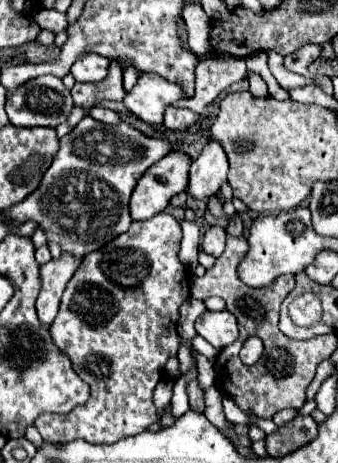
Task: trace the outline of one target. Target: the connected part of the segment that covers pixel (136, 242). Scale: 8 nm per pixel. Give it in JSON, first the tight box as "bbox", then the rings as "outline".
{"bbox":[35,212,191,444],"outline":[[[159,212],[157,216],[149,218],[149,220],[139,220],[139,222],[133,222],[131,228],[121,234],[119,238],[115,238],[113,242],[109,242],[107,246],[103,246],[103,250],[95,250],[91,254],[87,254],[87,258],[83,258],[81,266],[75,270],[73,278],[69,280],[67,288],[65,288],[65,294],[61,298],[61,306],[59,306],[59,314],[57,318],[53,320],[51,324],[51,336],[53,336],[53,342],[71,358],[73,366],[75,366],[75,372],[85,380],[89,382],[91,386],[91,398],[87,404],[83,406],[77,406],[71,414],[65,414],[65,416],[39,416],[35,420],[35,426],[37,430],[41,432],[43,440],[45,442],[71,442],[71,440],[77,440],[77,438],[83,438],[87,442],[93,442],[93,444],[113,444],[121,438],[127,438],[127,436],[133,436],[133,434],[139,434],[143,430],[147,430],[149,424],[155,422],[155,404],[153,404],[153,390],[155,386],[161,382],[161,372],[167,364],[167,360],[171,356],[177,356],[179,352],[179,334],[177,334],[177,320],[179,320],[179,306],[191,296],[189,292],[189,286],[187,286],[187,274],[185,274],[185,266],[179,262],[177,254],[179,254],[179,244],[181,244],[181,224],[167,212]]]}

